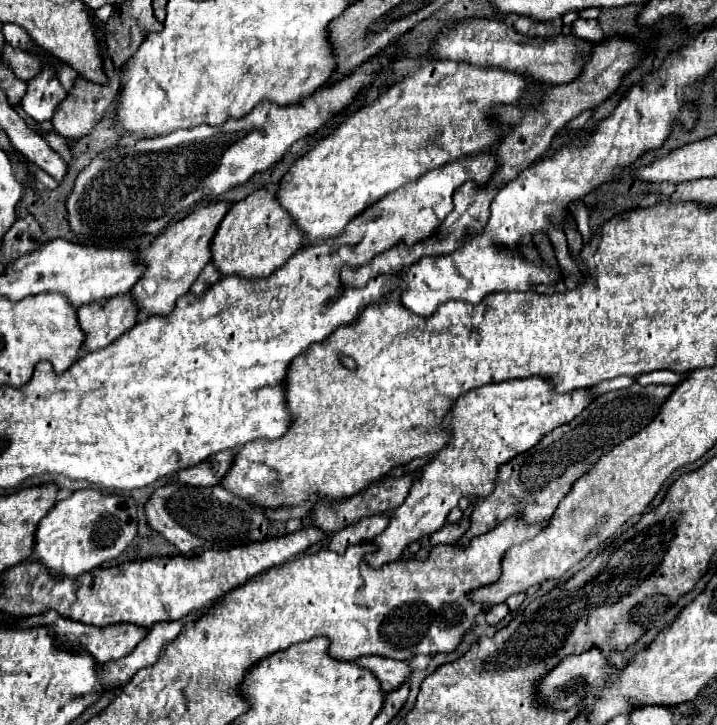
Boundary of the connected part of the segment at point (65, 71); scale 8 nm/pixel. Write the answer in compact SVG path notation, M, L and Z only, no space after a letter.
M64 64L64 66L58 70L58 78L60 78L60 82L62 82L64 90L70 90L72 80L74 80L74 78L78 78L78 74L76 74L70 66L66 66L66 64Z

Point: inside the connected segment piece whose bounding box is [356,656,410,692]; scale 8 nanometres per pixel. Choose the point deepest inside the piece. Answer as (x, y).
(391, 673)

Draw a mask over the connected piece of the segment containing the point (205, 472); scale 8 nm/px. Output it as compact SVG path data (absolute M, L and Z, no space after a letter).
M232 450L208 456L198 466L186 468L186 470L178 472L176 480L182 482L182 484L190 484L190 486L216 486L216 484L220 484L222 476L230 468L232 456L234 456Z

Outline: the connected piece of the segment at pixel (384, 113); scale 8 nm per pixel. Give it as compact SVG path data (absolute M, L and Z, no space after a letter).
M456 62L424 64L416 74L406 76L402 82L382 92L372 104L350 114L332 134L304 152L284 174L276 200L290 214L292 224L302 232L304 246L338 238L350 220L360 216L382 196L418 180L434 168L490 148L500 134L494 130L490 120L486 120L486 114L490 114L496 104L518 104L530 82L534 82L530 76L502 72L498 68L476 68L472 64Z

